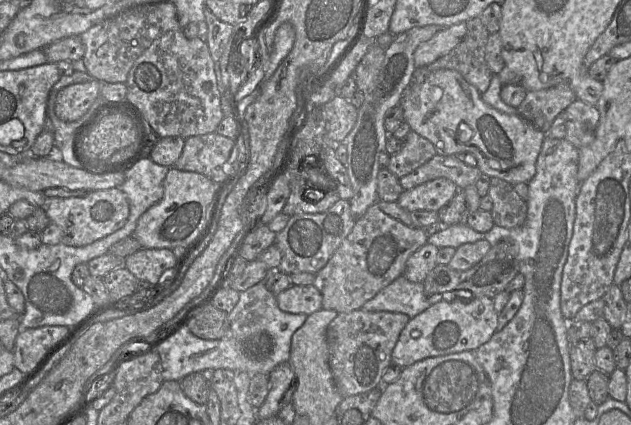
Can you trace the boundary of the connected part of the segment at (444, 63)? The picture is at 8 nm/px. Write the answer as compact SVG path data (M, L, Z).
M480 17L467 20L466 26L464 38L448 54L415 69L413 83L422 83L433 71L451 69L460 73L481 94L487 91L494 75L485 60L485 48L490 33Z

